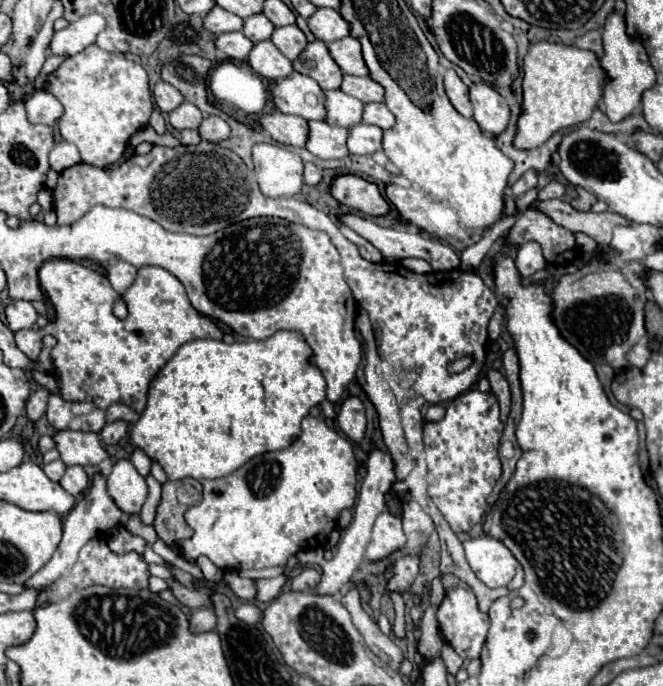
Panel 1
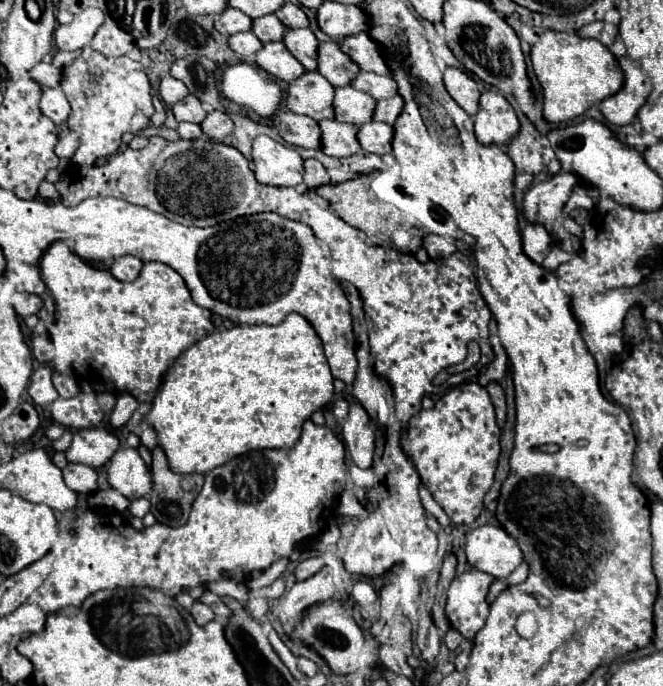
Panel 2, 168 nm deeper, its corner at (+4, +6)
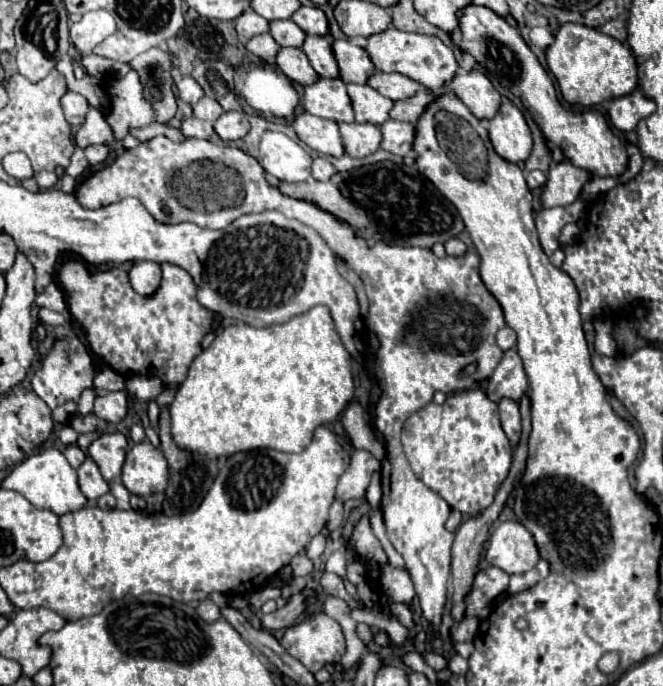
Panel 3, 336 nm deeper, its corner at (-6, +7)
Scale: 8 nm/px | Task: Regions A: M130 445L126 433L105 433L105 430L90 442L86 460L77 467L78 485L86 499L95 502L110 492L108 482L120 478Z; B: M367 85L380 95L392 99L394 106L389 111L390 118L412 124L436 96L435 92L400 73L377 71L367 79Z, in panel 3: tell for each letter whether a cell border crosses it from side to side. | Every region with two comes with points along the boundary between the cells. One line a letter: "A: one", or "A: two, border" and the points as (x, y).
A: two, border (87, 456), (99, 469), (101, 476), (107, 482)
B: two, border (420, 86), (413, 94), (394, 102)

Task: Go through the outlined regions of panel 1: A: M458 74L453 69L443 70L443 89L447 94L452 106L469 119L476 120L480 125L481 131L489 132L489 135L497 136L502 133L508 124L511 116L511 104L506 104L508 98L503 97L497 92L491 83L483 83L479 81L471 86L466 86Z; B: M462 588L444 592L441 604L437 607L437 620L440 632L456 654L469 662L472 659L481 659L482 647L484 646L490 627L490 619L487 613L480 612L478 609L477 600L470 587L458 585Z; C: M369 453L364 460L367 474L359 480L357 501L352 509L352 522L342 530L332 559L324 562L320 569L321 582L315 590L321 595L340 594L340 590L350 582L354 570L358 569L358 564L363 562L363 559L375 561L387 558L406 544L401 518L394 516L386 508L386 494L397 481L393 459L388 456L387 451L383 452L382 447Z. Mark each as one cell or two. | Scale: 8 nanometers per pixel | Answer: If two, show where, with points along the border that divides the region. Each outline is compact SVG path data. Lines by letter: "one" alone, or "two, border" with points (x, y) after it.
A: two, border (469, 87), (468, 96), (473, 118)
B: one
C: two, border (386, 510), (384, 509), (373, 522), (371, 536), (364, 548), (365, 558)

